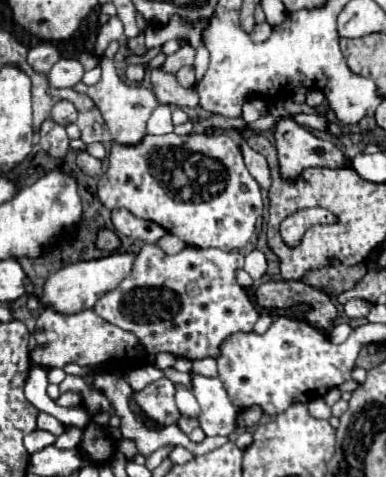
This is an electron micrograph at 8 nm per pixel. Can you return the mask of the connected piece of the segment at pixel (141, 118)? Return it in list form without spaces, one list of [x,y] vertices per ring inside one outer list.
[[[103,56],[99,60],[99,66],[103,70],[101,80],[95,86],[85,86],[83,82],[79,82],[75,86],[75,90],[87,94],[95,102],[95,106],[101,110],[101,114],[105,118],[104,141],[117,142],[117,144],[123,144],[123,146],[137,146],[145,138],[145,134],[147,134],[145,124],[147,124],[151,112],[157,108],[157,98],[145,86],[137,86],[137,84],[133,86],[133,84],[121,82],[119,76],[117,76],[117,72],[115,72],[113,60],[109,60],[109,58]]]

